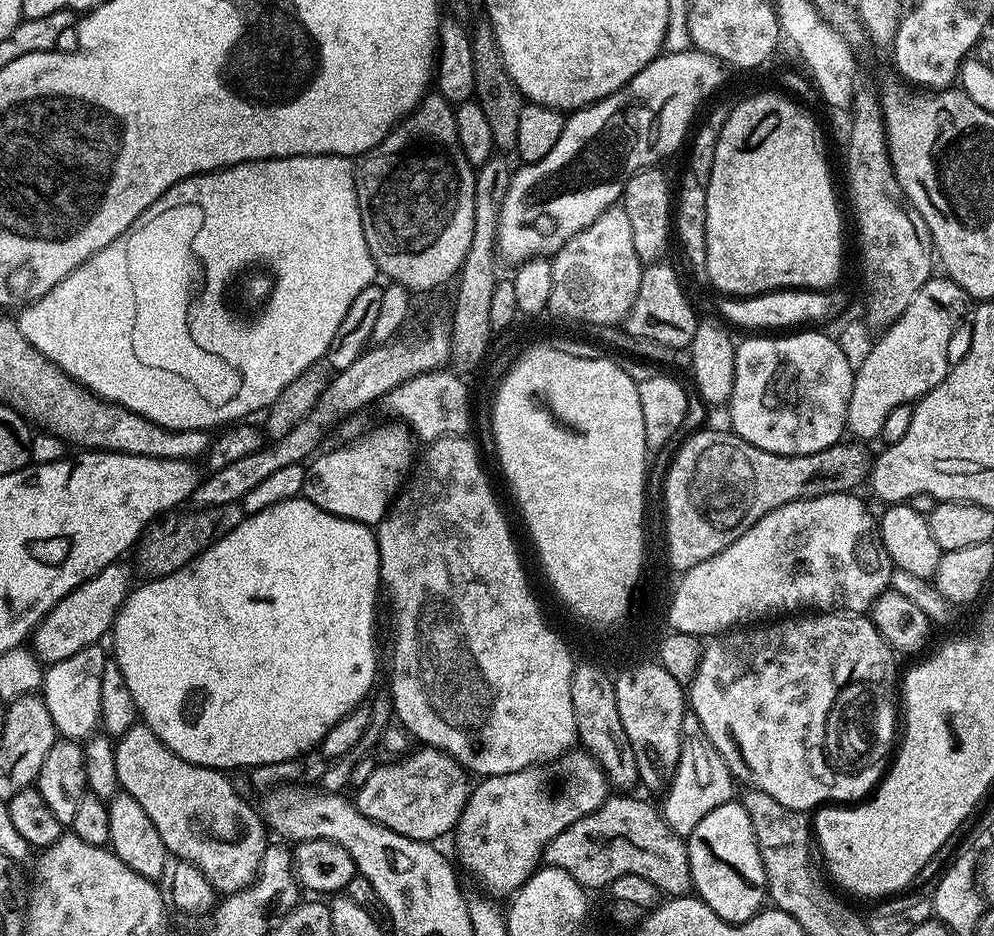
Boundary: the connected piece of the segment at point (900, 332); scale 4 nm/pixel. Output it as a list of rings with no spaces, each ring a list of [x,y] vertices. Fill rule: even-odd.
[[[933,275],[931,280],[925,282],[922,290],[910,298],[910,306],[906,306],[904,313],[899,316],[889,328],[879,333],[878,339],[873,343],[872,349],[862,362],[860,368],[855,369],[852,377],[852,393],[850,394],[850,406],[848,407],[848,423],[846,425],[849,433],[853,432],[855,439],[860,442],[876,440],[882,430],[882,422],[886,422],[886,414],[894,410],[894,406],[912,404],[926,395],[942,378],[946,378],[950,367],[948,360],[948,347],[952,344],[952,335],[960,324],[960,319],[965,316],[970,308],[970,297],[959,288],[953,280],[943,275]]]

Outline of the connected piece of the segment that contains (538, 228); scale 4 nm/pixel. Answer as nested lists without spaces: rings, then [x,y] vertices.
[[[668,52],[653,58],[642,71],[634,74],[629,84],[614,94],[587,104],[585,108],[575,109],[565,119],[562,138],[558,138],[554,150],[550,150],[546,158],[517,167],[518,170],[512,172],[506,198],[500,204],[496,230],[499,259],[519,266],[525,260],[548,258],[566,246],[574,234],[586,230],[586,226],[590,226],[598,214],[613,207],[623,197],[626,182],[630,182],[635,172],[664,162],[660,160],[666,159],[683,142],[684,135],[686,140],[700,103],[723,82],[723,70],[721,61],[705,52]]]

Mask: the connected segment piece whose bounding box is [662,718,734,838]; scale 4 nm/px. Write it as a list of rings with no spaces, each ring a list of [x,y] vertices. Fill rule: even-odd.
[[[692,718],[685,723],[683,740],[680,746],[680,761],[674,770],[674,778],[663,793],[662,815],[664,821],[678,833],[687,838],[694,826],[710,814],[710,810],[718,810],[718,806],[729,803],[733,799],[732,783],[734,777],[728,764],[718,754],[718,750],[704,736],[699,722]]]

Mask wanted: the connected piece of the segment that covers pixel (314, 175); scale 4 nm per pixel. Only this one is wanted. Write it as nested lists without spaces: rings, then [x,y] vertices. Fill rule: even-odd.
[[[281,156],[279,160],[251,160],[245,164],[235,164],[229,168],[222,168],[219,172],[202,172],[198,176],[191,176],[178,182],[170,190],[166,190],[166,194],[162,194],[162,198],[158,202],[151,204],[121,236],[114,238],[114,242],[110,242],[110,246],[98,250],[98,254],[94,254],[89,260],[82,262],[82,266],[78,266],[69,276],[62,278],[62,282],[58,282],[58,286],[54,286],[54,290],[50,290],[33,304],[19,309],[18,323],[26,342],[30,342],[33,348],[41,352],[48,360],[54,361],[65,374],[77,380],[79,384],[84,385],[91,392],[96,393],[101,400],[111,400],[113,404],[129,408],[131,412],[142,414],[147,420],[163,428],[212,430],[215,424],[228,426],[233,422],[240,422],[248,418],[251,412],[263,413],[274,402],[274,398],[278,398],[278,394],[282,394],[282,390],[286,390],[286,386],[290,386],[290,382],[294,382],[294,378],[298,378],[298,374],[305,372],[312,364],[321,363],[328,355],[328,347],[334,338],[334,333],[338,330],[338,325],[342,323],[342,318],[346,318],[346,310],[350,310],[350,302],[354,302],[354,298],[358,298],[358,294],[362,294],[362,290],[373,287],[375,280],[372,279],[377,279],[377,276],[376,263],[370,254],[370,246],[366,246],[366,234],[362,234],[362,214],[358,210],[356,173],[353,161],[347,156]]]

